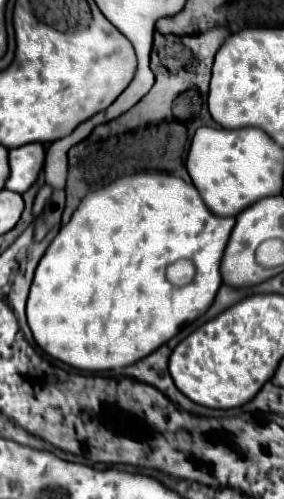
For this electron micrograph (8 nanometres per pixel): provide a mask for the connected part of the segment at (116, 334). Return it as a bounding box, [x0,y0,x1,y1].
[27,173,235,371]

